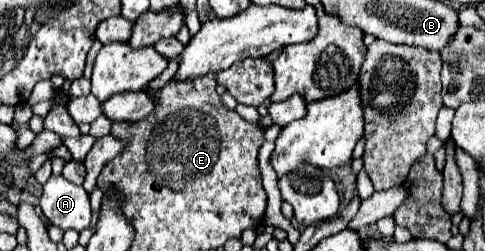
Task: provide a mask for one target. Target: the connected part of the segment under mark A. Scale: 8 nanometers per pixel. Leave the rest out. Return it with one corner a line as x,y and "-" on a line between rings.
51,176
43,184
41,210
45,218
61,230
83,230
91,224
91,202
83,186
71,184
63,176

